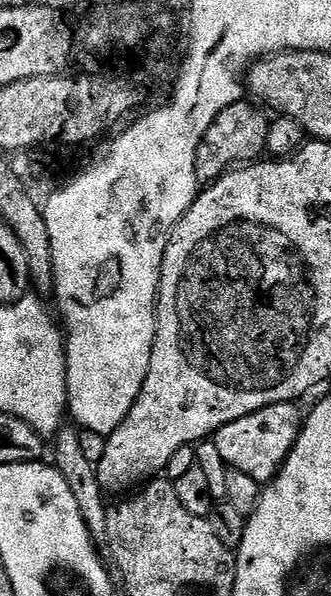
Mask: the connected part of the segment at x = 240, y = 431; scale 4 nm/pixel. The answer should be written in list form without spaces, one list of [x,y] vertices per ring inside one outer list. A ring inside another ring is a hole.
[[[295,403],[269,405],[257,413],[249,413],[216,431],[213,441],[217,449],[221,449],[221,457],[227,463],[228,468],[246,473],[260,485],[270,484],[295,447],[299,429],[303,426],[305,415],[297,408]]]

